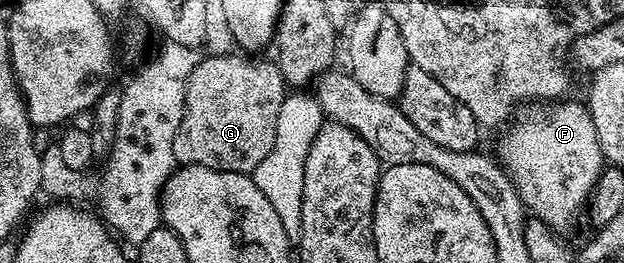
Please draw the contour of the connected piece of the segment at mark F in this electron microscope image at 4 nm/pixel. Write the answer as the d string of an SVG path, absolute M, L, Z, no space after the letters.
M528 103L514 117L515 128L508 127L500 138L497 151L497 159L515 184L523 207L556 234L569 231L579 215L584 215L605 167L590 111L582 103L566 104Z

